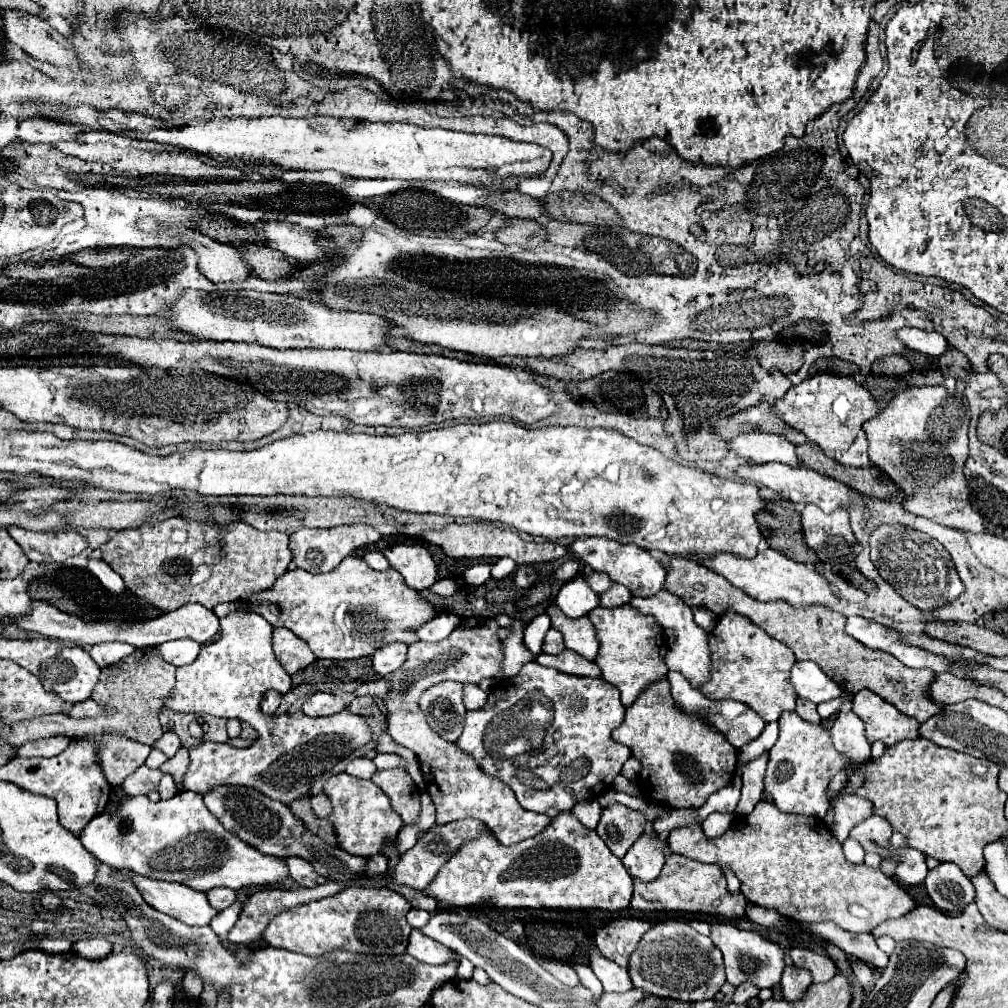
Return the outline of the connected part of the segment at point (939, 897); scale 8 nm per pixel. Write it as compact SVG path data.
M940 864L926 876L926 892L942 912L960 912L974 900L974 886L956 864Z

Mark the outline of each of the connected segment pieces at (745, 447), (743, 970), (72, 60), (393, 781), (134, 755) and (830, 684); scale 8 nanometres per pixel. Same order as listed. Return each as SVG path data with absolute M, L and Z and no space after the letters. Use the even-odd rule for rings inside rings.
M742 434L730 442L730 450L738 452L742 458L754 464L766 462L782 462L788 466L798 466L800 460L796 456L796 446L778 434Z
M716 922L710 926L710 938L724 954L724 968L730 984L740 986L744 982L752 982L758 988L774 988L780 982L780 976L786 966L784 964L786 952L778 944L762 938L756 932L738 930L736 926L722 924L722 922Z
M4 10L2 18L8 40L32 58L50 62L58 68L78 66L80 60L76 58L70 42L40 16L22 10Z
M402 768L376 770L372 782L390 798L392 808L402 816L404 824L412 824L420 814L420 790Z
M88 734L86 740L98 744L96 760L110 786L120 786L128 774L138 770L151 751L151 746L130 740L122 734Z
M796 662L790 670L790 680L796 688L796 694L814 704L832 700L842 692L842 688L834 680L830 680L814 662Z

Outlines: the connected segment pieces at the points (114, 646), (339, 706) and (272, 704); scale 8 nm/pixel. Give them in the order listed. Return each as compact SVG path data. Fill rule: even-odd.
M104 642L90 648L90 656L98 662L100 668L116 664L120 658L128 656L130 652L132 652L132 646L122 644L122 642Z
M314 692L304 704L302 704L302 712L306 716L332 716L336 712L342 712L346 708L344 700L340 696L328 694L328 692Z
M272 690L272 692L266 692L266 696L262 698L262 706L260 706L262 712L268 714L268 716L274 716L280 700L282 700L282 694L278 694L278 692L274 692L274 690Z

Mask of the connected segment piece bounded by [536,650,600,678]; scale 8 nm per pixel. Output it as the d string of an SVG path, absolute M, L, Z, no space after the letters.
M564 650L556 656L542 652L536 658L536 662L546 666L546 668L554 668L554 670L560 670L560 672L572 674L572 676L592 676L592 678L600 676L600 668L594 662L582 658L580 654L576 654L572 650Z

